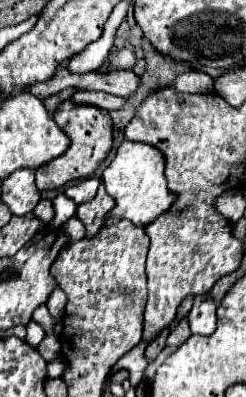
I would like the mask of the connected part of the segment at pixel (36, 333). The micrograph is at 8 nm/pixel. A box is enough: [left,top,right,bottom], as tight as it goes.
[25,321,45,347]

